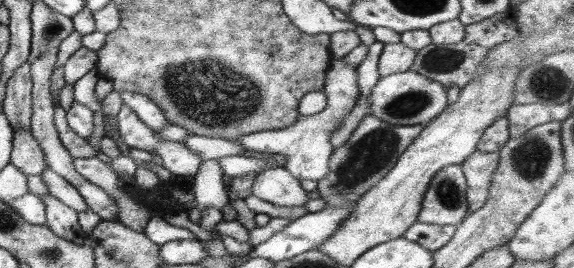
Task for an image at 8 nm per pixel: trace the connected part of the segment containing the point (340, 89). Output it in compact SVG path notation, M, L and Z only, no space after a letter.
M332 58L330 68L326 71L323 93L326 96L327 107L315 115L303 115L298 121L283 130L259 131L238 139L244 149L253 152L268 152L285 156L287 161L284 169L295 179L311 179L319 181L329 173L329 159L333 155L334 145L331 144L331 135L343 117L355 107L359 99L357 85L357 65L350 66L342 58Z

